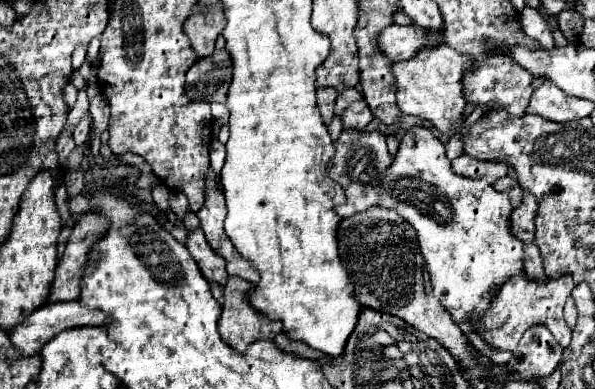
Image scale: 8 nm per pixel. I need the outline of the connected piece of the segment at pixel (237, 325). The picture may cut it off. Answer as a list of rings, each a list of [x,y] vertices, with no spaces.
[[[229,277],[223,287],[225,303],[219,317],[219,333],[223,341],[241,353],[255,339],[273,341],[273,337],[283,331],[279,321],[269,321],[265,315],[251,309],[247,301],[249,287],[249,281]]]

